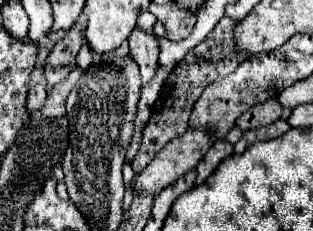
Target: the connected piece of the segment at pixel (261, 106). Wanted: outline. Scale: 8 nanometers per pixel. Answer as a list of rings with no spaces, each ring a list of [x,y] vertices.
[[[271,97],[271,99],[263,101],[263,103],[257,103],[257,105],[249,107],[235,123],[243,131],[265,127],[265,125],[281,119],[281,111],[283,111],[283,105],[279,103],[279,99],[277,97]]]

